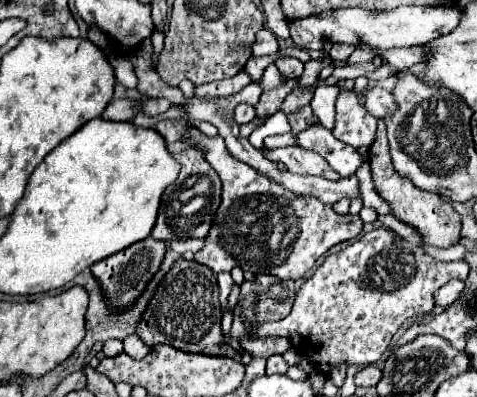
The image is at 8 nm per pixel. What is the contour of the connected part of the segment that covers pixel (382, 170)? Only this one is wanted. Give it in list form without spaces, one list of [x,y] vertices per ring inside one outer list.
[[[379,121],[379,133],[375,143],[369,149],[369,167],[371,167],[371,177],[373,177],[373,185],[375,191],[389,203],[393,215],[415,227],[421,233],[421,239],[425,245],[437,247],[437,249],[447,249],[459,243],[459,231],[461,231],[461,217],[459,213],[451,207],[449,201],[441,199],[437,193],[427,193],[423,189],[415,189],[415,185],[411,185],[411,181],[399,177],[393,169],[391,169],[391,157],[389,157],[389,143],[387,143],[387,135],[385,135],[385,125],[383,121]]]

